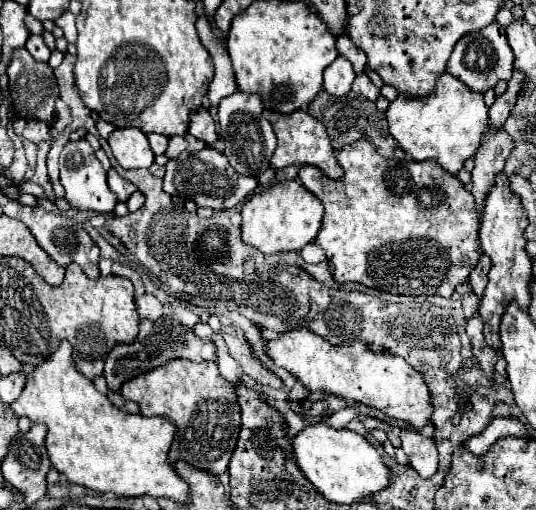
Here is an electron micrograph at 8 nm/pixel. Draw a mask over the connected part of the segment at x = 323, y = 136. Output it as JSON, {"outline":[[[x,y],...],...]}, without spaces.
{"outline":[[[265,110],[263,116],[271,122],[275,134],[277,134],[277,140],[279,140],[279,146],[271,158],[271,166],[275,170],[281,170],[287,166],[315,166],[321,172],[325,172],[325,176],[331,180],[339,180],[343,176],[343,170],[335,160],[331,140],[319,120],[315,120],[313,116],[309,116],[303,110],[297,110],[293,114],[277,114],[277,112]]]}

